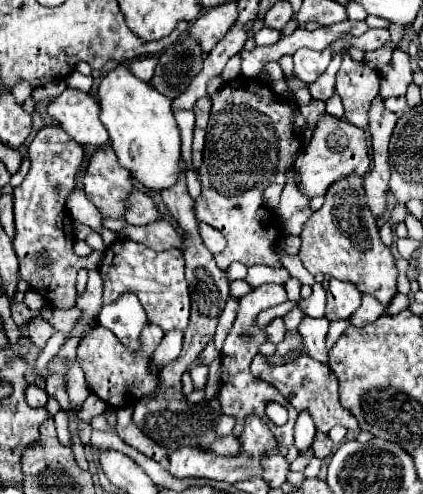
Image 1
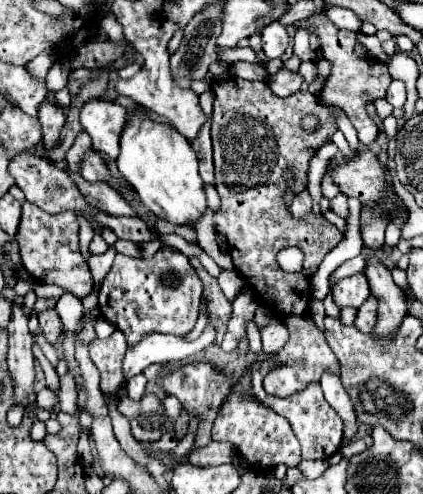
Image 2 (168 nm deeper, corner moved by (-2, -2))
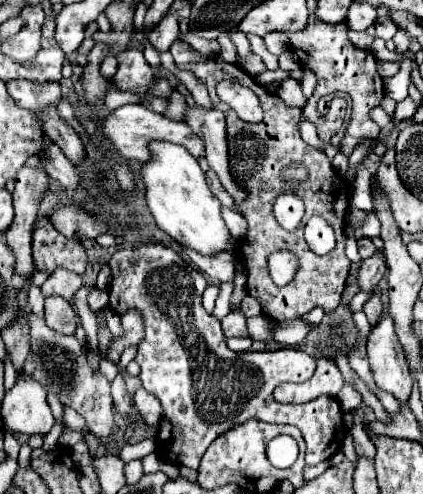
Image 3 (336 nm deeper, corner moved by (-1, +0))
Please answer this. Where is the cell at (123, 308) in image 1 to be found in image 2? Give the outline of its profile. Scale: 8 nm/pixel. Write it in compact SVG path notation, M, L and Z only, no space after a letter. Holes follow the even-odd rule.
M207 325L195 341L185 341L175 335L149 333L123 359L123 377L131 379L153 363L177 363L207 349L215 341L215 327Z

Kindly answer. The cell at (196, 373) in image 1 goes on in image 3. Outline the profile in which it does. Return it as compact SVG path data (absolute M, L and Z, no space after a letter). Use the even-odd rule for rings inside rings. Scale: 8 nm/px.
M146 243L134 249L120 249L112 255L110 269L112 269L112 281L108 285L108 295L110 295L108 307L118 315L126 311L138 311L144 319L146 337L136 345L138 351L134 361L140 365L140 379L144 389L154 397L158 397L164 409L164 419L158 427L158 437L156 437L156 455L162 461L198 469L204 451L218 435L222 435L222 431L228 431L230 427L244 423L244 419L252 419L252 417L266 423L296 425L306 441L306 465L318 465L320 461L326 461L336 451L340 451L346 431L344 431L342 407L334 397L320 395L318 399L300 405L282 405L272 397L272 391L280 383L286 381L300 383L312 377L316 363L308 353L292 347L278 349L278 351L264 351L264 353L236 353L228 349L226 337L220 329L220 321L202 309L200 299L202 299L202 291L208 285L204 273L188 265L170 247ZM170 311L188 313L192 317L192 327L174 327L170 319Z

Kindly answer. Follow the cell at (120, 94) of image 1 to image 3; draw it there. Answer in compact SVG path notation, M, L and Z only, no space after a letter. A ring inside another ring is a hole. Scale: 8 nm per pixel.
M152 141L148 143L150 159L142 163L140 177L146 187L146 203L156 219L156 225L166 231L174 241L188 245L202 255L216 255L222 251L234 251L238 241L230 239L228 229L220 217L220 203L210 191L204 171L194 155L182 145Z

